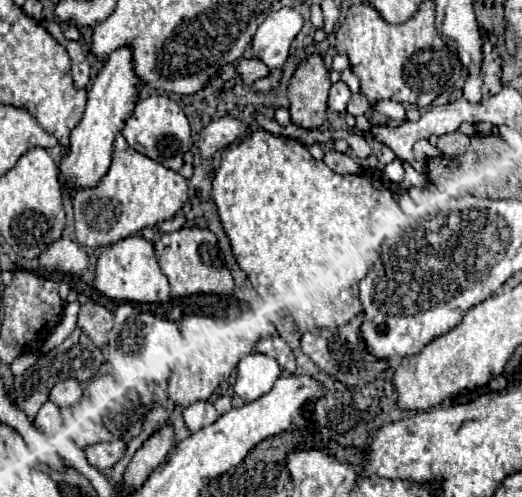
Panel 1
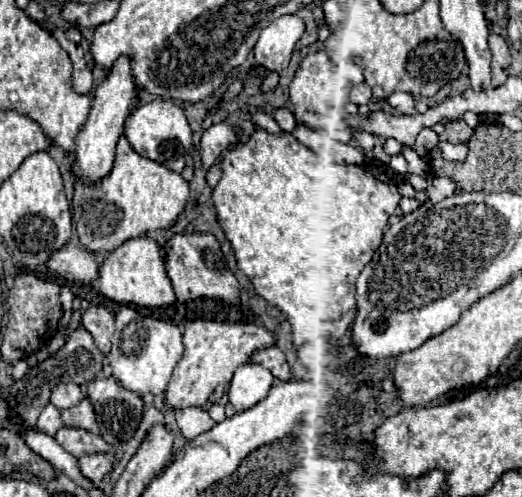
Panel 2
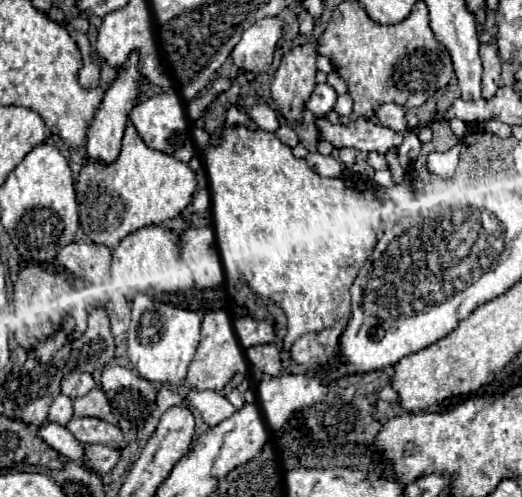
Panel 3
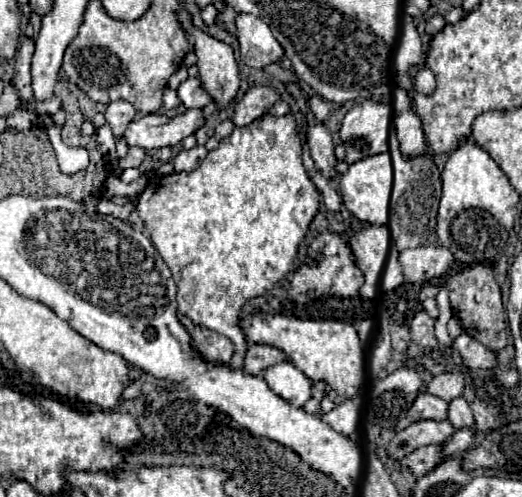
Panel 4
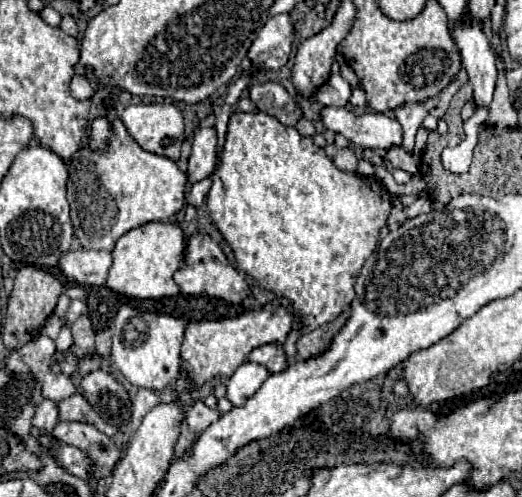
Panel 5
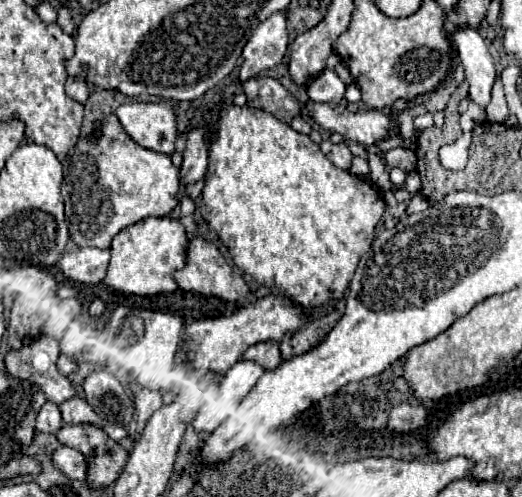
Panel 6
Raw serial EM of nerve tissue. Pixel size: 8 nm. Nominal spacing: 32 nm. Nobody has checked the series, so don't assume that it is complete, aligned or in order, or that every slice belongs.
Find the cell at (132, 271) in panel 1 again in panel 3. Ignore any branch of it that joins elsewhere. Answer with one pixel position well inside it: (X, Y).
(147, 267)

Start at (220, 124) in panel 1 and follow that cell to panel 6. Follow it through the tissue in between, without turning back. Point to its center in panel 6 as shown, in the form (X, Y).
(195, 156)

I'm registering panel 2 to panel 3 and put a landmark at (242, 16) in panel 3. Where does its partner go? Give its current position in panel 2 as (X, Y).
(260, 16)

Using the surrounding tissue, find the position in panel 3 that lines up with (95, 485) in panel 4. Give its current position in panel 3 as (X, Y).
(429, 485)

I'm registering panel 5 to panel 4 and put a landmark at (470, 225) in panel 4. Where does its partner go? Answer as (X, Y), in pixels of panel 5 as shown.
(39, 226)

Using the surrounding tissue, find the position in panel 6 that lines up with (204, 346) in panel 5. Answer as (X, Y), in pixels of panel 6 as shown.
(200, 343)

